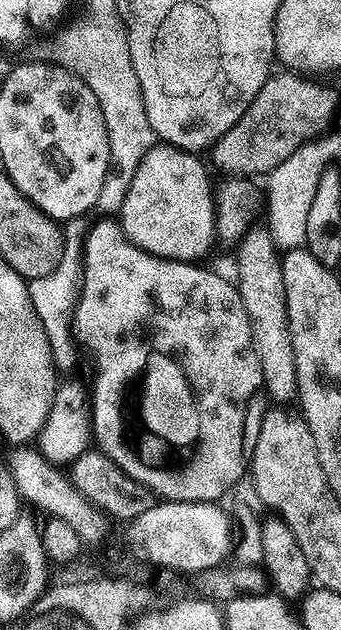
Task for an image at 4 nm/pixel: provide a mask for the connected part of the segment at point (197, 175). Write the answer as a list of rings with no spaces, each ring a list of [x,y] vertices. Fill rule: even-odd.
[[[157,143],[153,145],[152,150],[150,150],[150,152],[148,152],[146,156],[144,156],[144,158],[142,159],[142,163],[138,163],[138,167],[134,171],[134,179],[130,179],[130,187],[126,191],[126,199],[124,200],[124,202],[122,203],[122,207],[120,208],[120,211],[118,214],[118,220],[119,220],[120,226],[124,228],[125,237],[127,237],[129,241],[133,241],[135,245],[138,246],[140,249],[145,249],[147,253],[152,253],[156,257],[165,257],[166,259],[170,259],[171,261],[186,261],[189,263],[200,263],[205,260],[203,257],[206,256],[207,253],[211,251],[212,244],[214,243],[217,244],[218,238],[216,235],[216,210],[218,208],[218,205],[217,205],[217,202],[216,203],[212,202],[212,185],[210,182],[208,182],[209,170],[206,168],[206,165],[205,165],[206,170],[204,170],[203,163],[200,162],[199,159],[196,157],[199,157],[199,156],[197,156],[195,152],[189,151],[187,149],[176,149],[173,147],[173,145]]]

